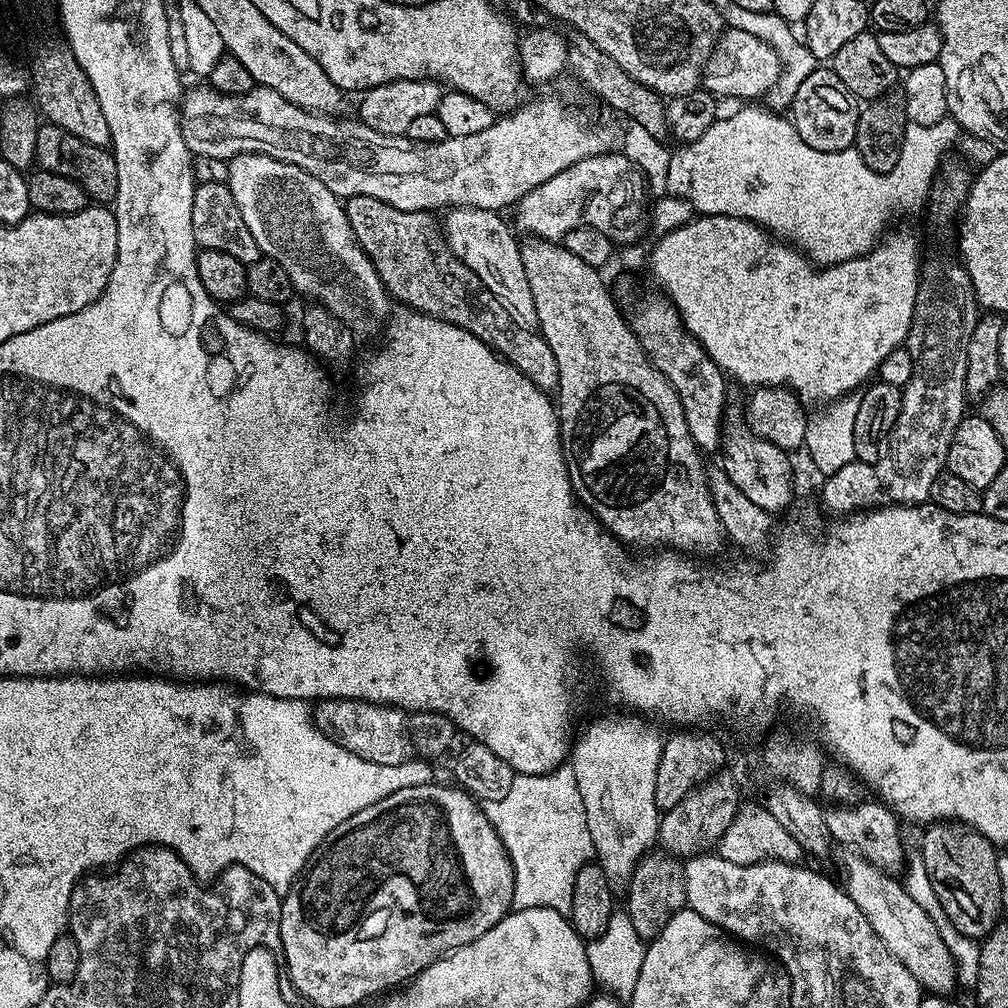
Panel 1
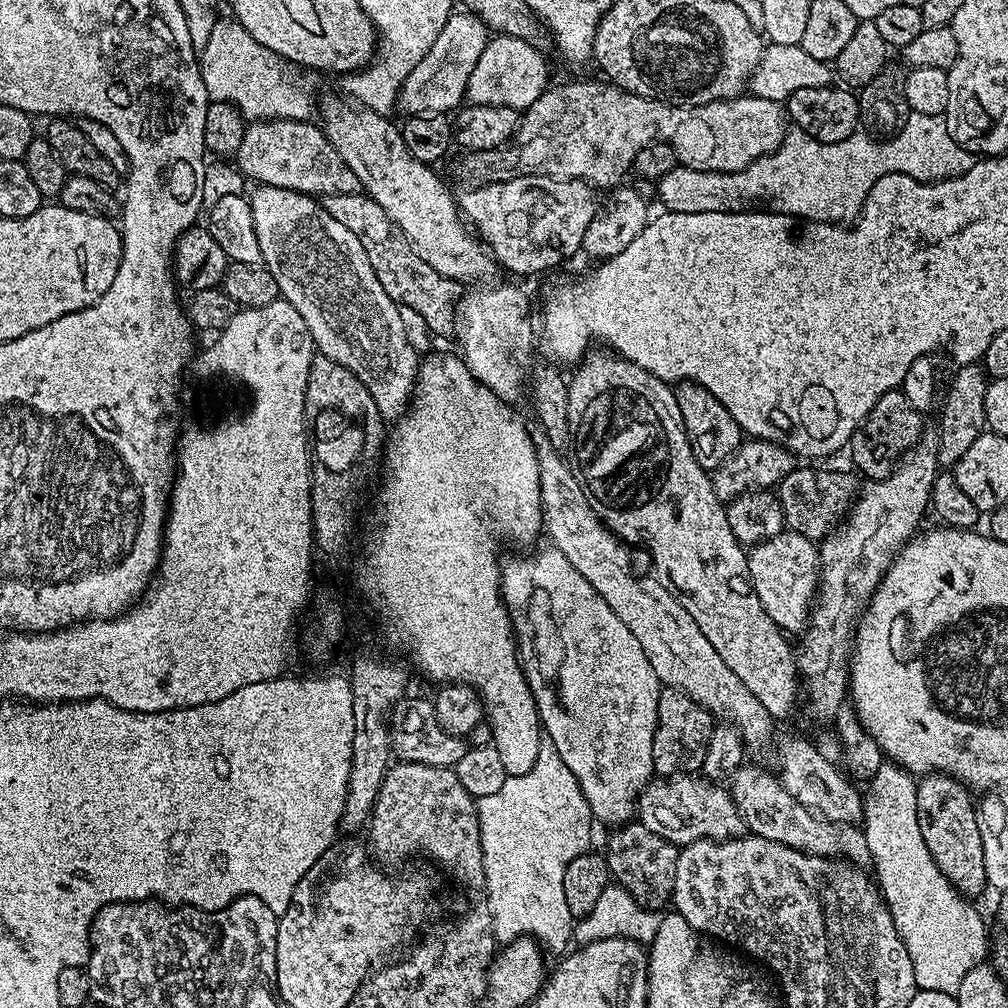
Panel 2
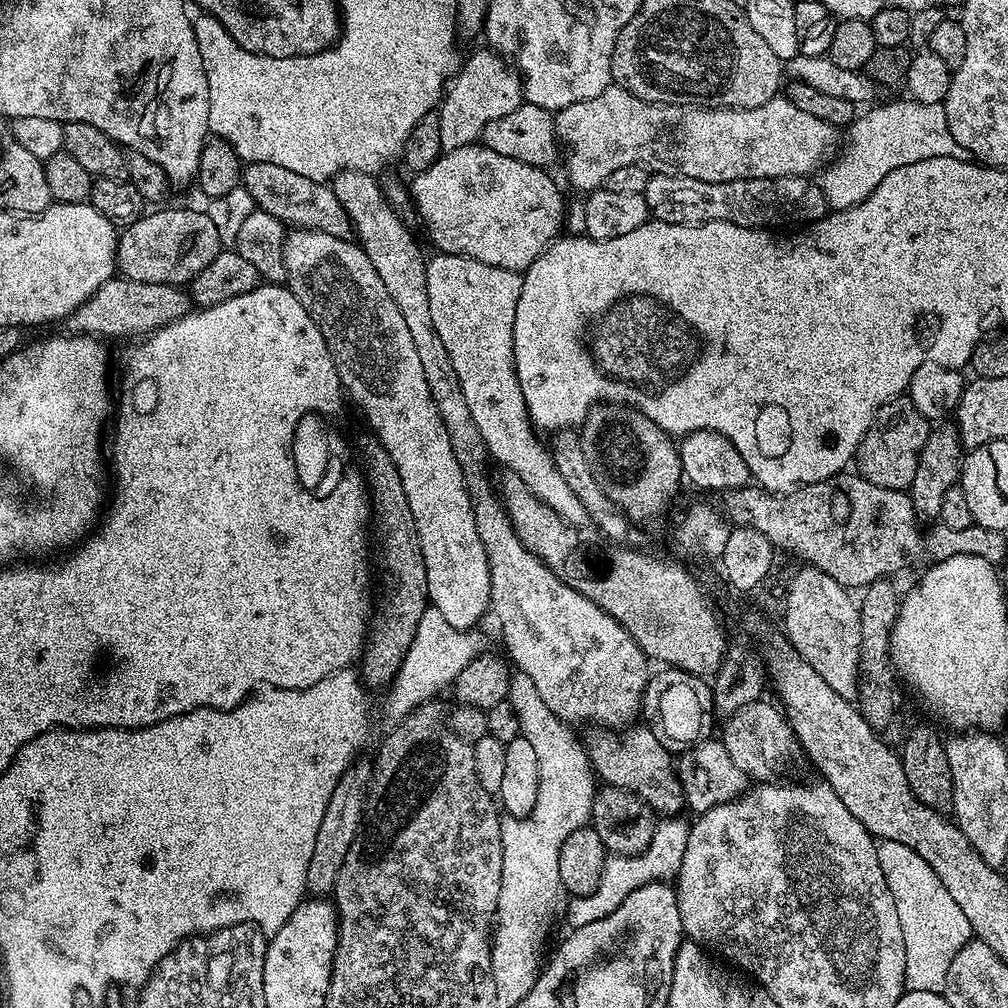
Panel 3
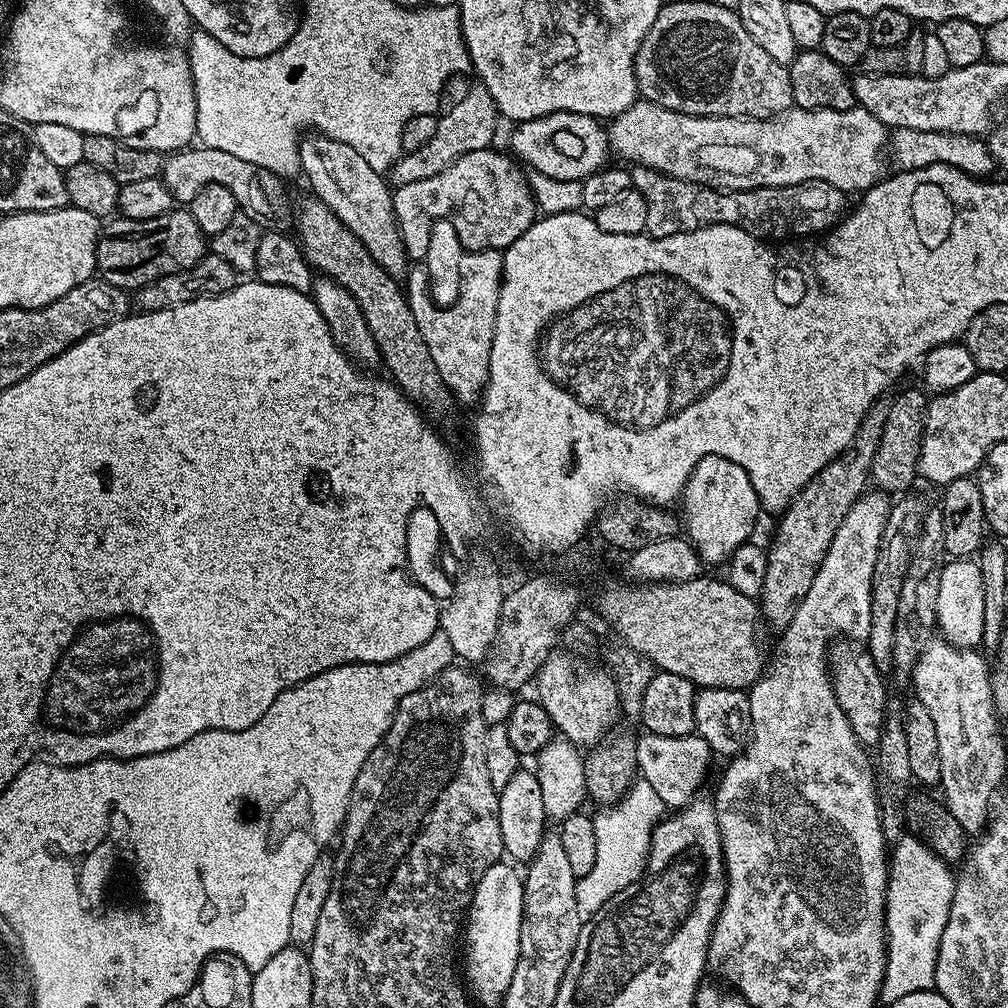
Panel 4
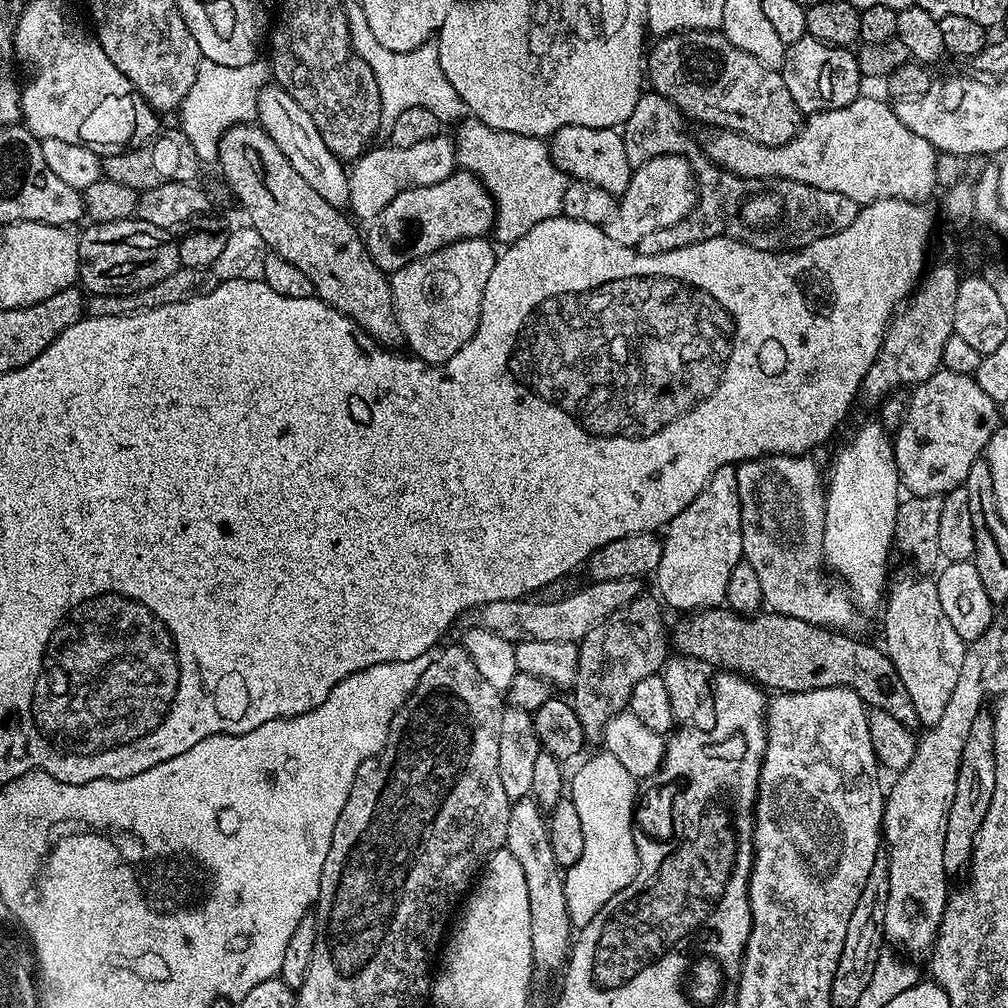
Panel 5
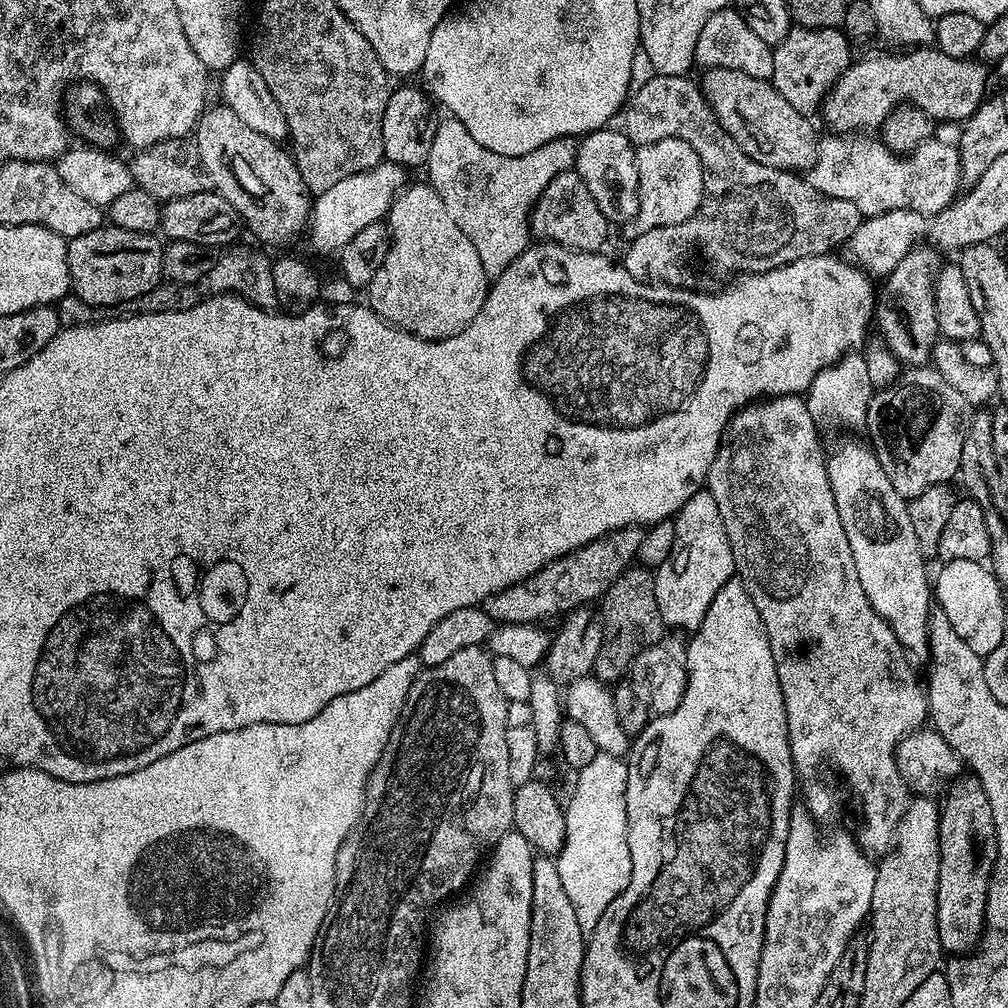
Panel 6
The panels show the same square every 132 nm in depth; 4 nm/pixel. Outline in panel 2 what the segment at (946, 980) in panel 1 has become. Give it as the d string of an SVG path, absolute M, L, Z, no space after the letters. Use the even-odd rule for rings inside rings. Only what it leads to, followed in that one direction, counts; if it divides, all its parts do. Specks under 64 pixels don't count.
M751 762L741 764L738 771L731 776L730 795L745 829L753 836L790 846L808 856L826 856L853 866L871 865L872 855L870 846L866 846L863 827L820 819L810 810L806 810L806 806L794 802L794 798L786 794L773 773L771 776L764 769L755 768Z

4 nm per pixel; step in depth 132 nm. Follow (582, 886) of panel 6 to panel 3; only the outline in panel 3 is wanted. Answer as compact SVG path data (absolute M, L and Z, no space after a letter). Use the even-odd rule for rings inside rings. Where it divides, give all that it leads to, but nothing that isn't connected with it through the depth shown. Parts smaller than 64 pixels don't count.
M680 818L661 819L654 830L654 838L644 851L637 852L635 856L612 854L605 859L602 878L594 894L578 896L567 901L569 929L590 926L590 922L598 922L598 918L606 918L606 914L614 914L614 910L618 910L618 906L622 906L622 902L626 902L626 898L634 894L634 890L647 884L667 881L679 873L682 854L686 854L690 824L687 819L685 821L676 819Z

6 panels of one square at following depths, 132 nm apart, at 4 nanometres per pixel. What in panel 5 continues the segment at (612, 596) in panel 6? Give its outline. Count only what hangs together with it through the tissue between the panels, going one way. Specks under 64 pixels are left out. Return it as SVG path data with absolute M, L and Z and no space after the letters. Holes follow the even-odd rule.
M655 595L652 596L636 596L604 620L597 621L579 640L576 681L570 689L570 703L584 727L585 737L603 737L606 722L627 709L634 686L638 686L642 678L657 675L670 655L670 642L662 630L662 604Z

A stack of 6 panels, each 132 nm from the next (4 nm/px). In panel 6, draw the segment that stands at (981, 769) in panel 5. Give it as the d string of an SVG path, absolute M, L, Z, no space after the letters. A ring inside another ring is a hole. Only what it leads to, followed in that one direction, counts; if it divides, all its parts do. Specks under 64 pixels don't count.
M975 774L959 777L957 788L948 792L948 801L940 808L940 869L938 870L938 894L936 895L936 921L941 949L948 954L967 954L980 943L984 935L988 884L992 881L992 868L996 865L996 831L994 814L990 810L990 798Z

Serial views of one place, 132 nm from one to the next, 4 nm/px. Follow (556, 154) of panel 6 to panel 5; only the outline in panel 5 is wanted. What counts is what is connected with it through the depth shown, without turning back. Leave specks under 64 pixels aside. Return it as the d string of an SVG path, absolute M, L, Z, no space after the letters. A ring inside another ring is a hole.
M475 118L459 121L456 130L457 165L477 176L492 195L496 203L494 236L497 241L501 240L501 245L512 244L522 238L526 230L534 230L538 222L563 213L562 198L566 198L570 178L552 161L549 145L541 137L494 130Z

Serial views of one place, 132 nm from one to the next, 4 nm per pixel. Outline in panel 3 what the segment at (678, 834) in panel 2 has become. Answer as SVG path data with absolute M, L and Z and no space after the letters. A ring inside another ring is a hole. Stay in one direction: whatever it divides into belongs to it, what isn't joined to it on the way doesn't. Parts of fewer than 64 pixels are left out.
M628 726L622 731L596 730L586 739L588 760L597 777L609 788L621 788L635 792L653 813L676 814L679 808L685 807L684 791L680 777L676 775L673 757L654 738L646 726ZM664 812L664 813L660 813Z

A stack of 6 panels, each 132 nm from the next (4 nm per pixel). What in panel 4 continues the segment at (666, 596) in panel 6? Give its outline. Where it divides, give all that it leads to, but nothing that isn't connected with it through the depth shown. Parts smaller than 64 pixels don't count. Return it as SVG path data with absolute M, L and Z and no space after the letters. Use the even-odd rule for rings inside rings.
M710 454L694 466L682 493L682 532L705 565L723 565L738 546L749 543L756 519L762 516L760 499L742 466Z

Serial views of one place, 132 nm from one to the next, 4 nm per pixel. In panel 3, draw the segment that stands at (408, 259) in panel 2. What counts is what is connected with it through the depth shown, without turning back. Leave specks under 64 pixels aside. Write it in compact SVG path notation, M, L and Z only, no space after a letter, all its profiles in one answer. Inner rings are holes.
M262 162L248 164L243 169L242 186L250 194L250 198L254 198L259 211L278 218L285 226L291 226L293 229L313 228L319 232L334 234L334 238L345 238L349 235L350 225L346 210L342 210L342 202L338 202L338 196L328 184L302 178L302 174L286 170L286 166Z

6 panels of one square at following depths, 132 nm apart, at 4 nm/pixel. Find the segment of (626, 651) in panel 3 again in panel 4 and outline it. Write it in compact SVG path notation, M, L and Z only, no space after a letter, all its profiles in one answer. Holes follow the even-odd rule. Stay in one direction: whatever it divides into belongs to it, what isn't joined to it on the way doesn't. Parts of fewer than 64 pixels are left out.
M308 134L301 139L300 167L303 175L308 175L308 184L312 187L309 189L323 204L330 206L336 217L356 235L358 242L370 250L378 266L391 276L403 277L404 267L409 267L410 261L398 230L389 181L376 172L374 166L368 165L354 146L319 134Z

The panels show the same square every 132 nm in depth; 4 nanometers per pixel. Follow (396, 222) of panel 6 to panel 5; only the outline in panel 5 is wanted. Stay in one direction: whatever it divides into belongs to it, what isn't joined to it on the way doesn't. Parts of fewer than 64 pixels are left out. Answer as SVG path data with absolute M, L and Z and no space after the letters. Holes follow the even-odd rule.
M478 236L459 240L391 273L392 301L398 326L404 335L404 344L412 347L409 349L416 359L425 360L427 364L444 364L451 356L458 354L466 342L470 342L480 321L486 281L490 278L490 270L494 270L496 265L498 252L497 249L492 249L491 243L493 244L491 239Z

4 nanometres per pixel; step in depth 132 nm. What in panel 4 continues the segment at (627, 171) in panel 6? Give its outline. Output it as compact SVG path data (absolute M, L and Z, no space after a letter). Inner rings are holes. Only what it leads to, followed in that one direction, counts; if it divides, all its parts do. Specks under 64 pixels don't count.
M555 112L545 116L535 116L529 120L521 120L513 128L516 129L513 130L512 137L508 140L509 146L512 147L510 149L511 155L531 169L532 172L541 172L550 178L585 180L590 174L605 167L607 160L604 159L609 159L610 156L605 125L594 116L578 114L577 112Z

